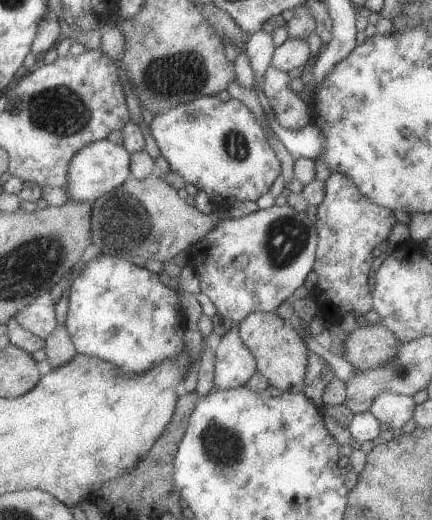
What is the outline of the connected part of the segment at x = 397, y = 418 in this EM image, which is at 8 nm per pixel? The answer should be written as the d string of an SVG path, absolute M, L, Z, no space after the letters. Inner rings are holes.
M382 392L374 398L369 412L372 412L385 428L392 431L402 429L414 417L416 404L410 396Z

